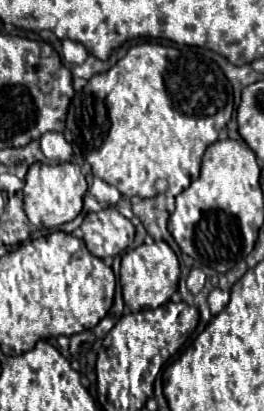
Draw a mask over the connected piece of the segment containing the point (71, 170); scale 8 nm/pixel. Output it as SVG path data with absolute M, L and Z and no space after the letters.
M35 162L25 176L25 188L23 188L25 214L29 222L37 228L57 228L65 222L71 222L81 212L85 192L87 192L87 182L77 164Z

